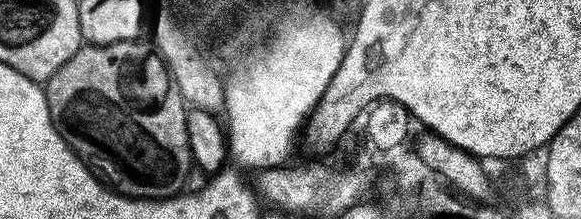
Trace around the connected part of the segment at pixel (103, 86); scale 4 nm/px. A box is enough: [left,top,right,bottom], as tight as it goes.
[44,39,192,199]

